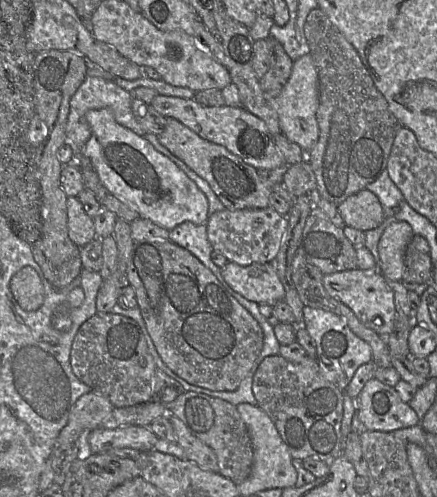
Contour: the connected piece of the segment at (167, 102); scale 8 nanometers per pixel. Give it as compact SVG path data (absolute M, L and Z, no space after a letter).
M158 94L150 103L156 112L165 118L174 118L188 127L201 138L224 146L244 163L256 169L285 168L286 162L273 141L266 124L245 110L242 106L207 107L194 99L165 96Z

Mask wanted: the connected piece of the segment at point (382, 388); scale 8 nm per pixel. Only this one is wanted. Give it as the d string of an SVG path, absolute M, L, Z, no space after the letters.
M373 378L363 387L355 398L356 414L368 431L393 432L398 429L413 427L420 424L415 410L402 401L394 387Z

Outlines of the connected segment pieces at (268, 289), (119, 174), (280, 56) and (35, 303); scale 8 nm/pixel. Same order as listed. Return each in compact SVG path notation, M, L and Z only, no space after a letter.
M228 262L221 274L229 286L247 300L272 307L284 301L285 290L273 264L241 266Z
M103 108L86 113L86 121L91 130L82 156L88 158L95 168L101 182L110 193L132 206L141 218L172 230L183 222L205 224L209 218L209 202L205 194L170 159L158 152L144 137L118 124L111 110Z
M274 38L267 39L270 52L270 65L265 75L259 79L260 89L266 101L277 97L286 85L293 67L293 61L283 46Z
M23 267L13 275L10 290L18 305L27 312L37 311L44 303L44 286L32 267Z

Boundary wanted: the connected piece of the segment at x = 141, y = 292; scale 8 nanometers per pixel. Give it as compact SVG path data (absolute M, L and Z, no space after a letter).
M171 240L135 242L127 268L127 281L135 290L138 307L141 310L148 333L162 361L170 370L189 384L211 391L231 392L239 387L262 351L264 334L254 317L225 290L217 277L197 257Z

